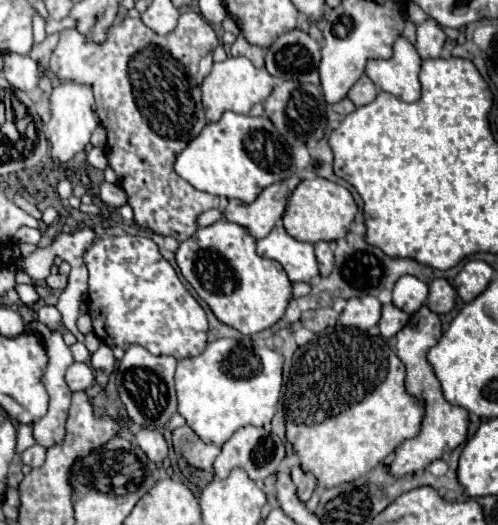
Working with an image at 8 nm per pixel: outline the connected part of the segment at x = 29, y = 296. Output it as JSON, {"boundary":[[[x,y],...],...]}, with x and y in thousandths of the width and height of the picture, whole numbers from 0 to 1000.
{"boundary":[[[32,541],[32,556],[36,556],[36,564],[40,564],[44,579],[52,579],[52,583],[72,579],[72,575],[76,575],[76,568],[80,568],[80,564],[72,560],[68,545],[56,545],[56,541]]]}

